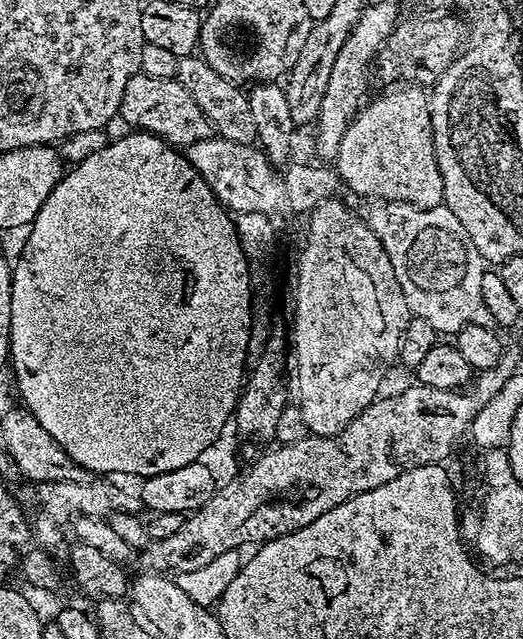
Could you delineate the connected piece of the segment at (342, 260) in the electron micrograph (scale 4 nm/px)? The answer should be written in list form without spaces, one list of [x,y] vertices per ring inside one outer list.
[[[329,201],[319,204],[309,212],[310,232],[306,235],[306,248],[302,251],[302,257],[298,261],[298,271],[302,274],[302,280],[298,283],[298,292],[294,295],[294,339],[292,335],[292,355],[298,358],[298,399],[302,402],[302,423],[307,427],[310,435],[338,435],[349,423],[356,418],[365,407],[370,406],[379,398],[382,387],[382,378],[386,370],[399,358],[402,349],[402,338],[406,332],[406,324],[410,322],[411,304],[401,292],[397,283],[396,273],[393,272],[392,261],[385,252],[384,245],[376,237],[376,233],[369,227],[367,220],[357,219],[344,204],[339,201]]]

